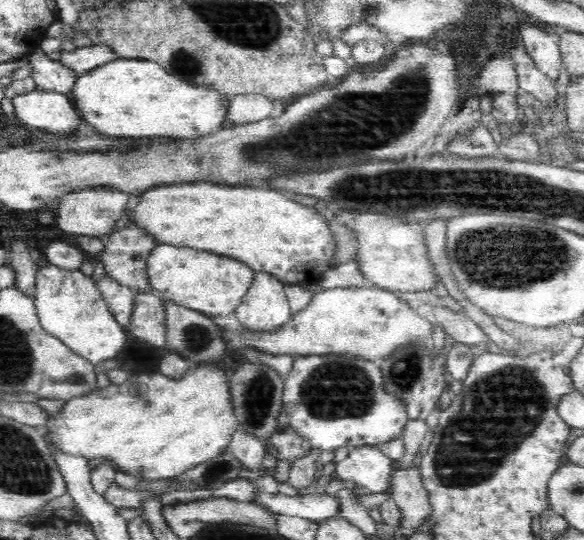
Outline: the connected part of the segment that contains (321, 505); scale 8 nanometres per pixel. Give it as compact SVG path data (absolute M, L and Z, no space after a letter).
M259 492L261 497L257 502L279 514L310 520L315 523L340 517L340 499L338 496L310 494L307 496L288 497L282 493L278 496L267 496Z

